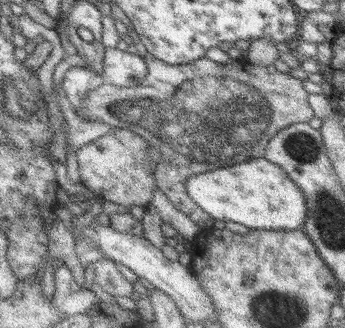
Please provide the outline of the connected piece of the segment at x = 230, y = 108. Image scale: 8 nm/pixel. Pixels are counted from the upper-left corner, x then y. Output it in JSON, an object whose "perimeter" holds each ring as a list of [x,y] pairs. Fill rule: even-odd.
{"perimeter":[[[148,52],[141,58],[145,63],[146,73],[138,85],[114,87],[103,81],[98,87],[84,93],[77,114],[88,122],[99,122],[112,128],[126,129],[140,136],[149,145],[153,145],[159,153],[159,160],[153,169],[155,187],[180,213],[195,224],[210,219],[210,216],[189,199],[185,190],[185,181],[189,177],[262,157],[265,145],[272,136],[284,127],[308,122],[314,116],[308,106],[307,93],[302,81],[286,72],[278,72],[273,65],[250,65],[238,56],[236,62],[229,65],[222,65],[204,57],[188,64],[170,65]],[[135,99],[150,99],[150,131],[138,127],[133,121],[118,119],[110,111],[112,105],[118,105],[122,101],[134,103]]]}

